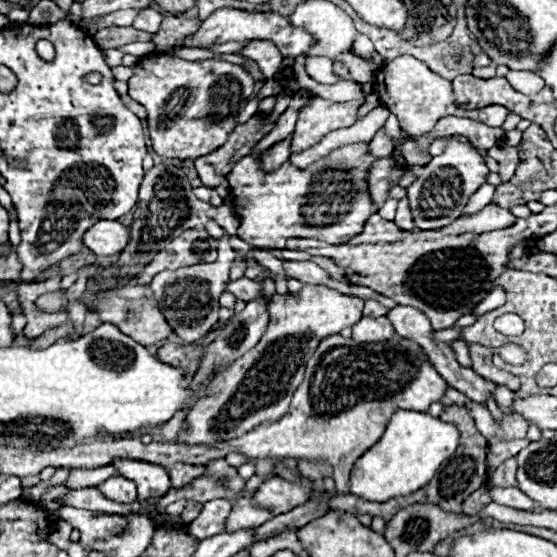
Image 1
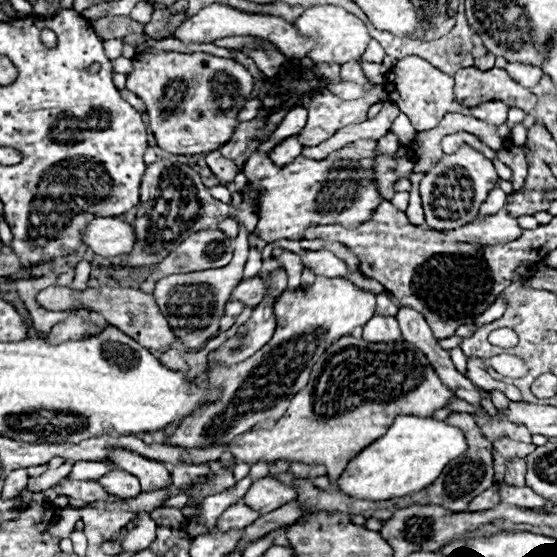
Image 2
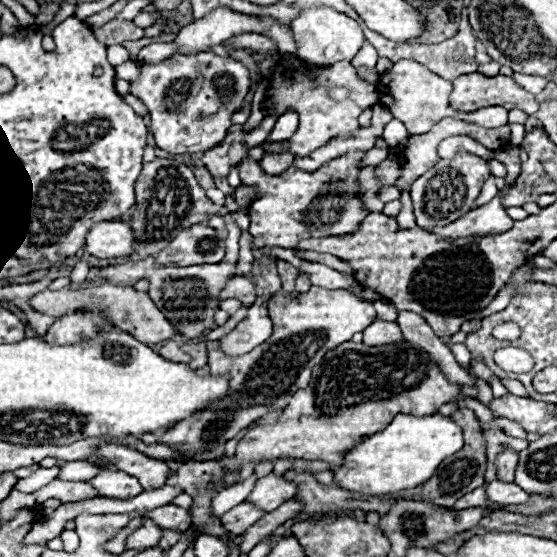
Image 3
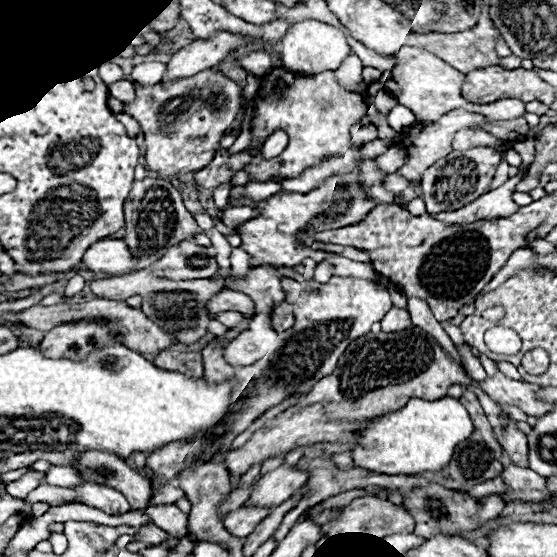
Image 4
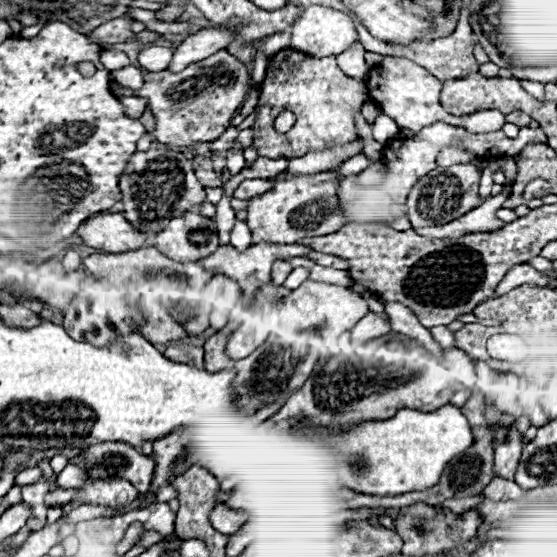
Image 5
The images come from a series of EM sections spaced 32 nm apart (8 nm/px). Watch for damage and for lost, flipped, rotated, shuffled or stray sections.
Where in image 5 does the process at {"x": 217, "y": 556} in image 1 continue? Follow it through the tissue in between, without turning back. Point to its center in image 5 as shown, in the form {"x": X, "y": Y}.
{"x": 195, "y": 555}

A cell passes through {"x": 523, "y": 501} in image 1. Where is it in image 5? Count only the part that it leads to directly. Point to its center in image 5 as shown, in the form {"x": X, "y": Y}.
{"x": 498, "y": 489}

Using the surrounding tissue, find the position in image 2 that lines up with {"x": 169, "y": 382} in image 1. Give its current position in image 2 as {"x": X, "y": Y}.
{"x": 169, "y": 387}

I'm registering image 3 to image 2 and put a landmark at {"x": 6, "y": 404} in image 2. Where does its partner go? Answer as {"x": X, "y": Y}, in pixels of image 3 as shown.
{"x": 0, "y": 405}

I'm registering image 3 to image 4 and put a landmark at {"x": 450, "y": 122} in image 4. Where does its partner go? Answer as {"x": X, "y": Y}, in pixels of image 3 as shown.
{"x": 438, "y": 133}

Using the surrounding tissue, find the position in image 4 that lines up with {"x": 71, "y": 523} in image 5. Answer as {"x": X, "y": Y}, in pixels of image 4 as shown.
{"x": 59, "y": 520}

